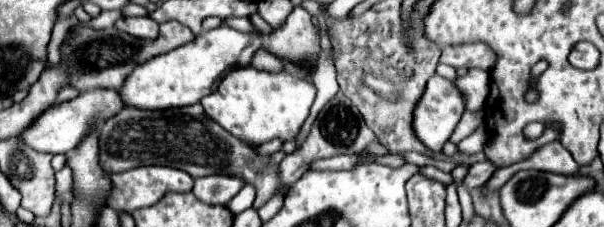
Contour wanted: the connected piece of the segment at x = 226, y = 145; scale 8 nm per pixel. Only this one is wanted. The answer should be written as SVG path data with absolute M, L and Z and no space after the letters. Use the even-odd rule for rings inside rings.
M199 104L171 110L123 108L103 124L99 136L99 156L101 166L111 174L139 166L163 164L185 170L187 174L193 174L193 178L209 174L241 176L245 182L257 188L257 198L253 202L255 210L259 210L279 188L277 166L267 166L269 158L259 158L253 146L233 138L217 122L213 122L211 136L211 118Z

